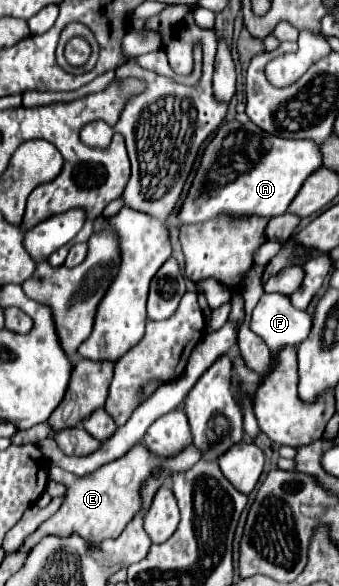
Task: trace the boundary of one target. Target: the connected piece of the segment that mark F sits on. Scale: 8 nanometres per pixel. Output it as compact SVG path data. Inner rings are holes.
M263 293L251 315L251 329L259 337L265 339L265 343L269 345L271 351L285 347L285 345L299 347L299 343L303 343L303 339L307 339L307 335L311 331L311 323L313 323L311 313L295 309L287 295L275 295L275 293Z

